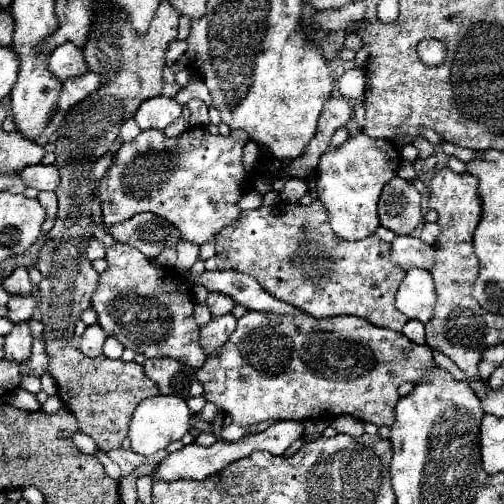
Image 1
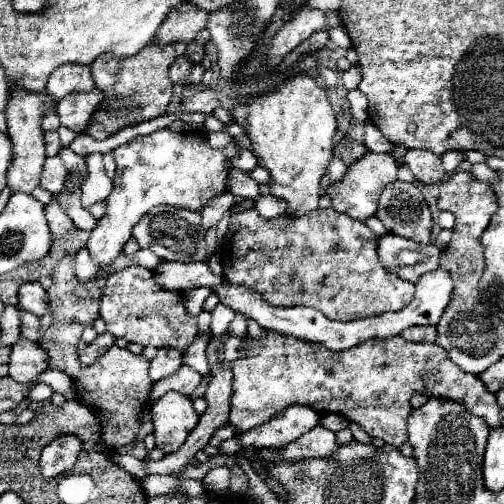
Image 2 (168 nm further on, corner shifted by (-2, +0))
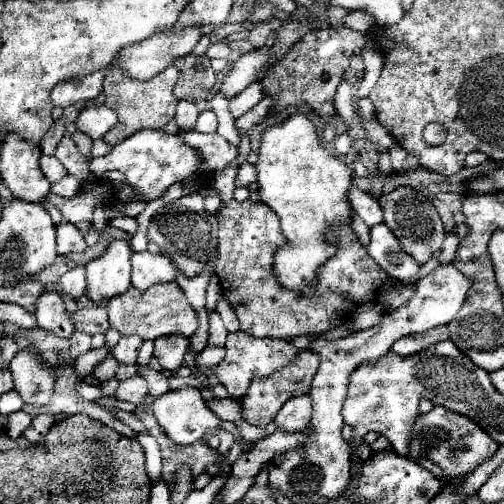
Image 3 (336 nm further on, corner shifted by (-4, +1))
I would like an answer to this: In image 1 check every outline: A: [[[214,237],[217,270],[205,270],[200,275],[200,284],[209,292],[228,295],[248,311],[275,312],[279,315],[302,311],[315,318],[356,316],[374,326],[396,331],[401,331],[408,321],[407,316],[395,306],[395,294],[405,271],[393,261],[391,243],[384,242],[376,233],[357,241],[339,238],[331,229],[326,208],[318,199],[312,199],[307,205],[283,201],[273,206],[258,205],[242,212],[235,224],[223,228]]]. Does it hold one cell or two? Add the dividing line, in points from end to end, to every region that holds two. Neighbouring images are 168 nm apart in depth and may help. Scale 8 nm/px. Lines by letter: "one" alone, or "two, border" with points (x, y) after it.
A: two, border (217, 269), (232, 268), (247, 273), (266, 291), (300, 310)

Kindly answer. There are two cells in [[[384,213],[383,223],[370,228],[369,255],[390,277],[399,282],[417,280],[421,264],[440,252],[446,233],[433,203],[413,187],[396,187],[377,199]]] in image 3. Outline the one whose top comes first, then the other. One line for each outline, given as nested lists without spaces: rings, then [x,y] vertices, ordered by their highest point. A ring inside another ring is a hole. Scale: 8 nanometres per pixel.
[[[396,187],[391,193],[384,193],[377,199],[384,213],[383,223],[389,227],[403,246],[404,252],[412,255],[419,264],[426,263],[433,254],[440,252],[446,233],[441,216],[433,203],[413,187]]]
[[[385,223],[370,228],[369,255],[390,277],[399,282],[417,280],[421,264],[404,252],[394,233]]]

